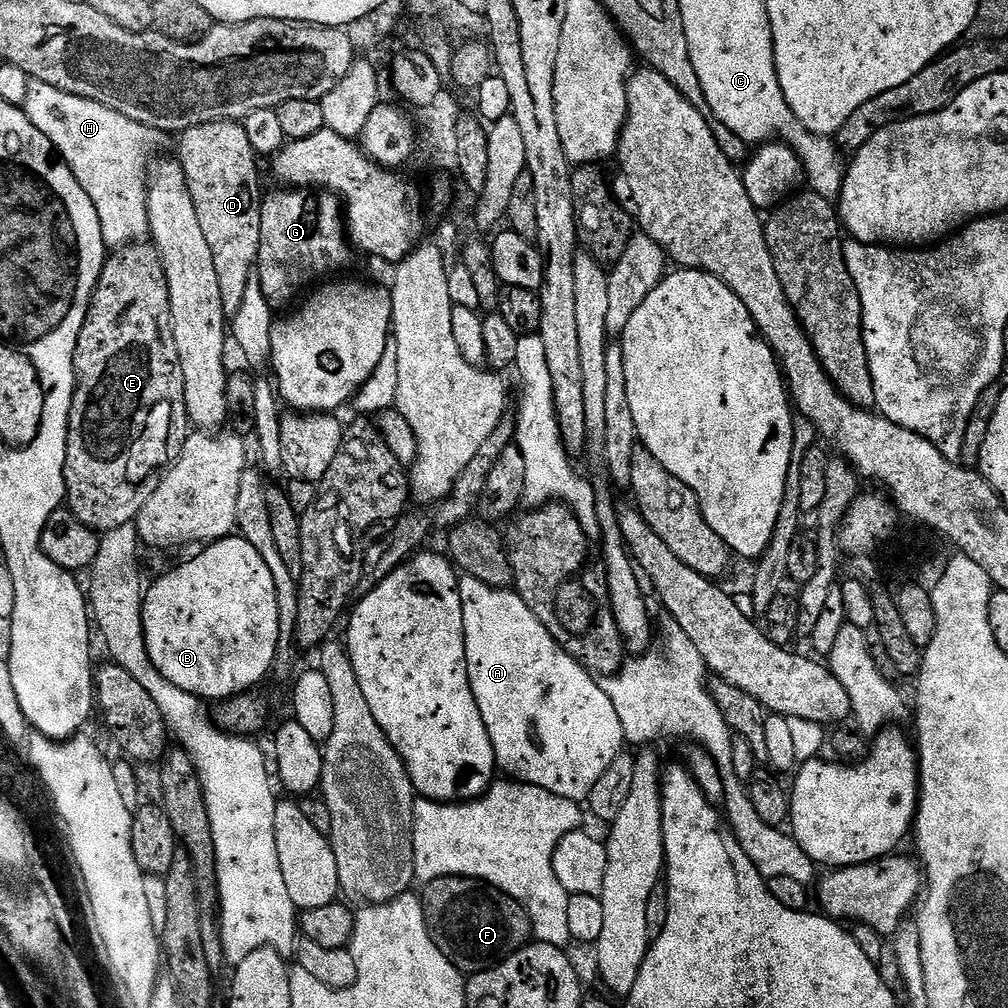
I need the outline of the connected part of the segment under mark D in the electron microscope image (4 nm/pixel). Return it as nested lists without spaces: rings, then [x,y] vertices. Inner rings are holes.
[[[219,120],[194,126],[179,133],[178,140],[178,159],[186,174],[186,186],[190,186],[190,198],[194,198],[194,210],[198,210],[198,223],[202,225],[202,234],[210,246],[211,256],[214,257],[214,270],[218,273],[218,291],[222,296],[224,315],[232,318],[242,306],[247,280],[254,273],[262,234],[262,191],[260,192],[260,168],[256,165],[258,157],[254,146],[250,146],[250,141],[246,139],[243,123],[234,120]]]

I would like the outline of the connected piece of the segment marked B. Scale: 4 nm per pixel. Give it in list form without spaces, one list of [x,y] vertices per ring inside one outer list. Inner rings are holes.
[[[223,536],[197,552],[200,553],[193,560],[170,569],[165,576],[147,585],[143,593],[144,637],[146,650],[166,682],[205,702],[219,702],[255,689],[256,683],[274,668],[280,646],[278,598],[274,594],[270,569],[243,536]]]

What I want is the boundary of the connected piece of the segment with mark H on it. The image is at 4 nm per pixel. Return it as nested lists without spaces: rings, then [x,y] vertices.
[[[37,80],[30,82],[23,109],[30,122],[34,122],[34,126],[46,134],[57,157],[68,165],[74,178],[78,178],[82,190],[90,194],[90,202],[94,202],[94,210],[98,210],[98,222],[102,222],[105,245],[109,249],[119,250],[143,241],[149,235],[148,171],[150,161],[160,148],[161,133],[126,118],[126,114],[118,114],[118,110],[110,110],[110,106],[102,106],[102,102],[90,102],[90,98],[78,98],[74,94],[66,94],[66,90],[54,90],[54,86],[46,86],[46,82]]]

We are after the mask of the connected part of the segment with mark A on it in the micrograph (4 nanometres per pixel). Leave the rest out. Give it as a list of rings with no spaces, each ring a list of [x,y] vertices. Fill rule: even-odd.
[[[461,575],[459,582],[468,677],[470,686],[474,690],[474,698],[478,702],[478,710],[482,710],[482,722],[486,722],[486,734],[490,734],[490,742],[494,746],[497,769],[505,777],[530,786],[542,786],[542,790],[550,790],[550,794],[558,794],[562,798],[577,802],[587,801],[590,790],[594,790],[594,782],[598,782],[598,778],[602,778],[602,774],[606,774],[606,766],[610,766],[610,762],[614,762],[614,758],[621,756],[626,748],[622,734],[622,722],[614,710],[614,705],[610,703],[610,698],[606,698],[601,681],[587,668],[583,668],[573,656],[566,654],[566,650],[562,650],[562,646],[558,646],[558,642],[546,630],[546,626],[542,626],[542,622],[538,622],[534,610],[530,610],[530,606],[526,606],[526,602],[522,602],[522,598],[515,590],[486,586],[486,582],[478,582],[478,578],[470,578],[466,575]]]

